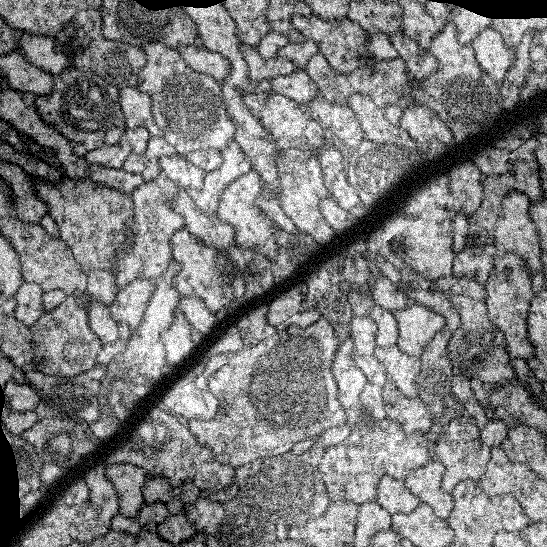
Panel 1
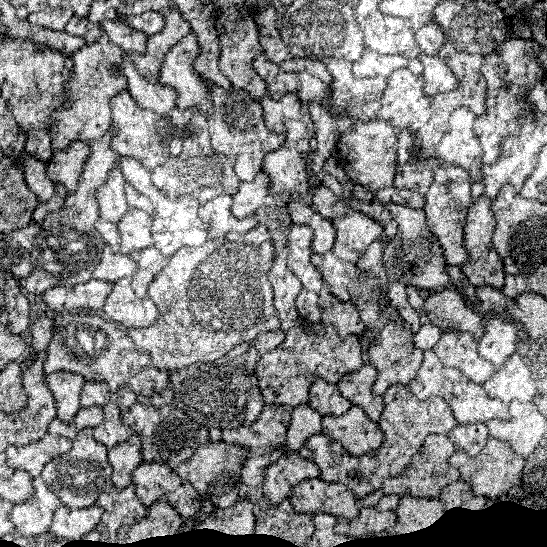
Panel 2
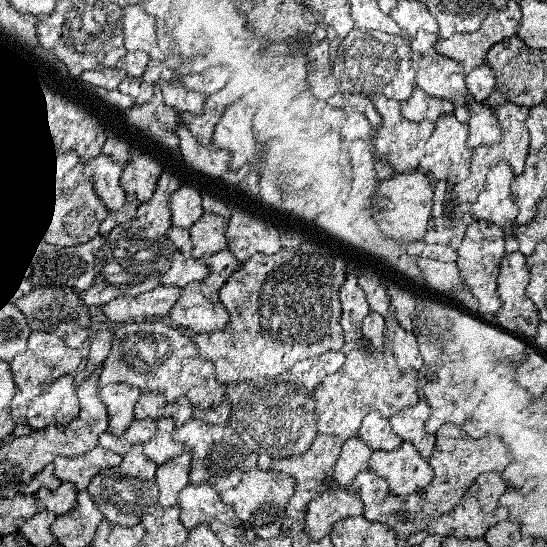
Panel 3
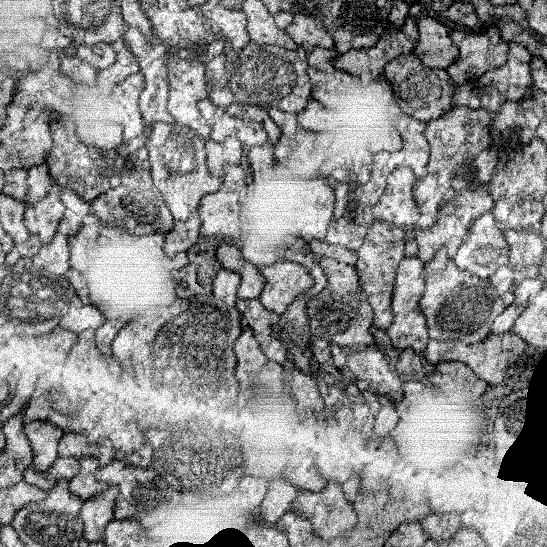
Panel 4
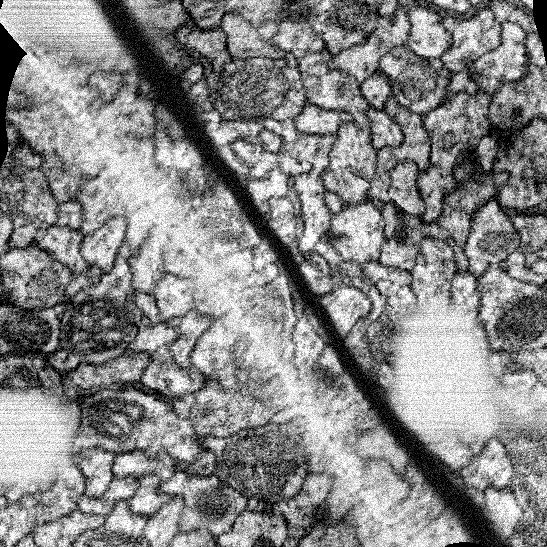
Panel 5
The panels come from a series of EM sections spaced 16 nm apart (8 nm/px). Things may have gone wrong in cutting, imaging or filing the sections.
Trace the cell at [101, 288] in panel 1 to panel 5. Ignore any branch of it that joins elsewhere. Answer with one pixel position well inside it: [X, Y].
[70, 214]

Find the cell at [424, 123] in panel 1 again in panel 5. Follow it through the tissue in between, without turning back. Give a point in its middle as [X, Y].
[295, 37]

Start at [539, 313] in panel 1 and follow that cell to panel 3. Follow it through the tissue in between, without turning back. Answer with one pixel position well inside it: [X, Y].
[519, 314]

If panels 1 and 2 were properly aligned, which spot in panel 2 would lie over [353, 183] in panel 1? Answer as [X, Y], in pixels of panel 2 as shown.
[286, 37]

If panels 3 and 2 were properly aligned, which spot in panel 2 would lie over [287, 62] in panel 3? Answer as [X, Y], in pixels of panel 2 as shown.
[239, 27]

